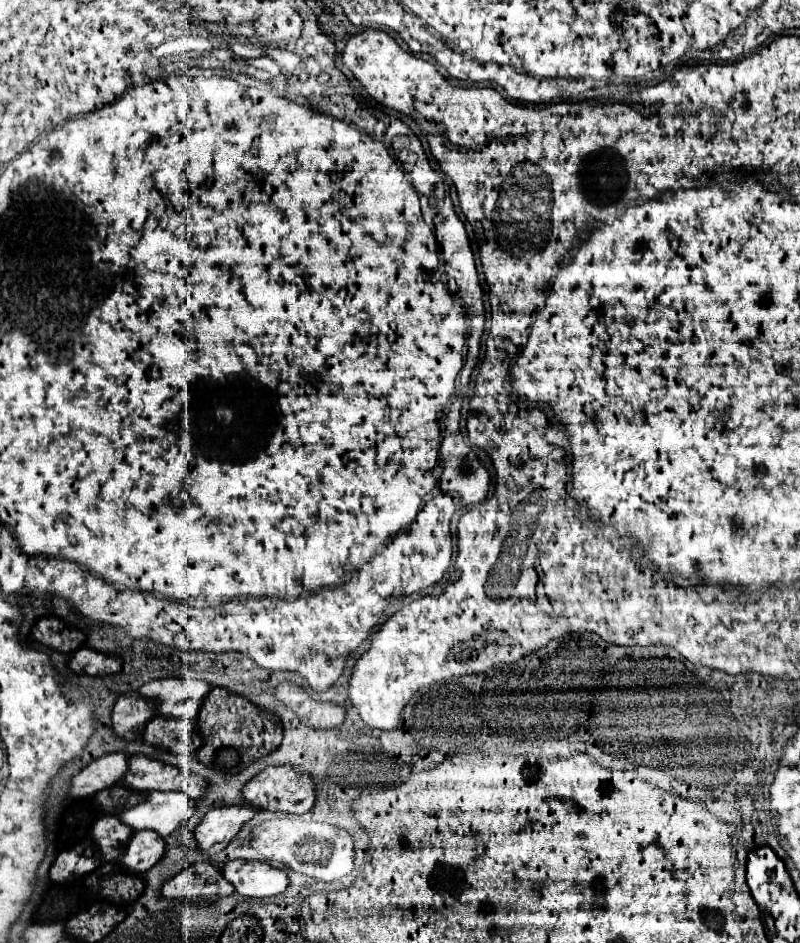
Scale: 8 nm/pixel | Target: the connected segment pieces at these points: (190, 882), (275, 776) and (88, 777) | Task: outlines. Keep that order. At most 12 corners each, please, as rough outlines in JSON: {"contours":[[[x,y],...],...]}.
{"contours":[[[194,863],[160,889],[170,899],[232,895],[220,867]],[[262,769],[242,791],[248,803],[302,815],[316,805],[312,775]],[[102,755],[72,779],[70,797],[88,797],[128,771],[128,755]]]}

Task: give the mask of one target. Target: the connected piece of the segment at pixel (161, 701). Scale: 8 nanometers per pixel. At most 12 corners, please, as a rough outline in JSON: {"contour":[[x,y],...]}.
{"contour":[[156,679],[138,689],[162,717],[196,719],[210,683]]}

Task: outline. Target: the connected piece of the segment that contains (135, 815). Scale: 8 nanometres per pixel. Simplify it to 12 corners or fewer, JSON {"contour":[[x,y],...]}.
{"contour":[[152,791],[120,815],[134,831],[166,837],[196,803],[182,791]]}

